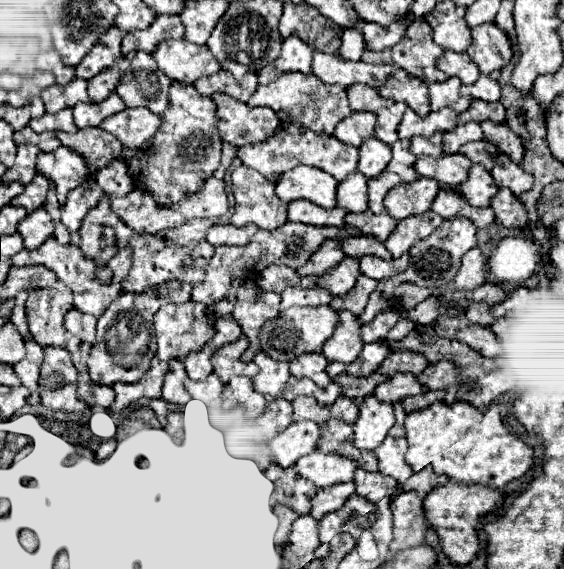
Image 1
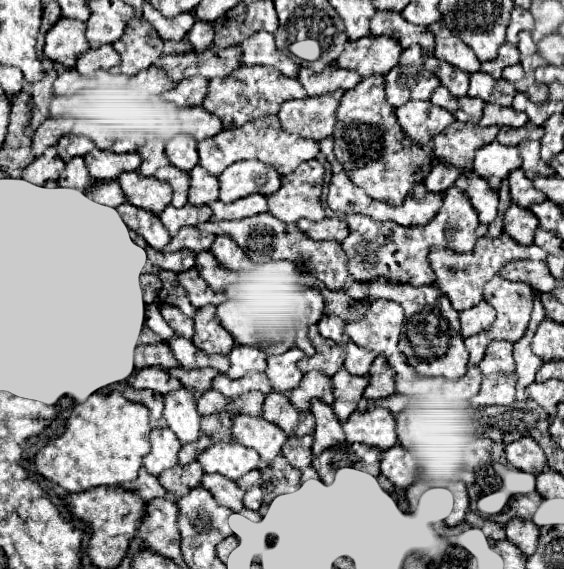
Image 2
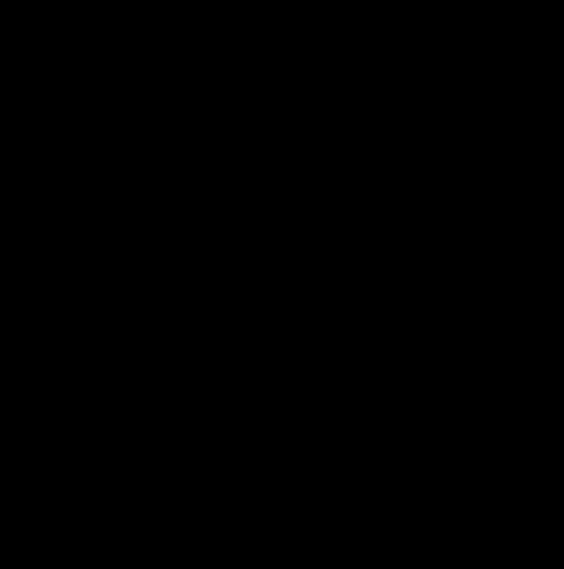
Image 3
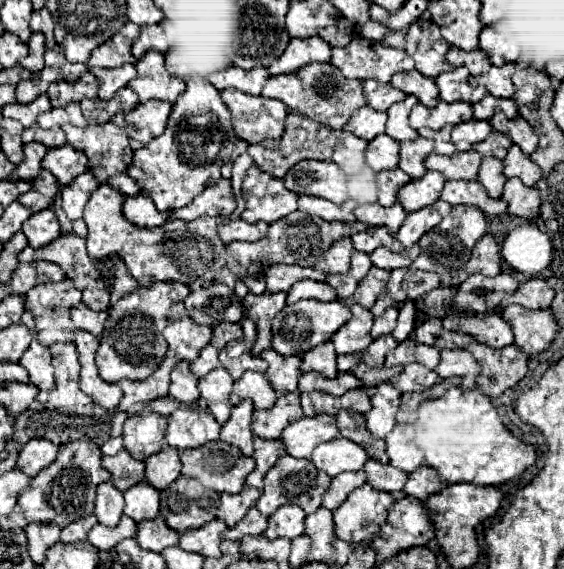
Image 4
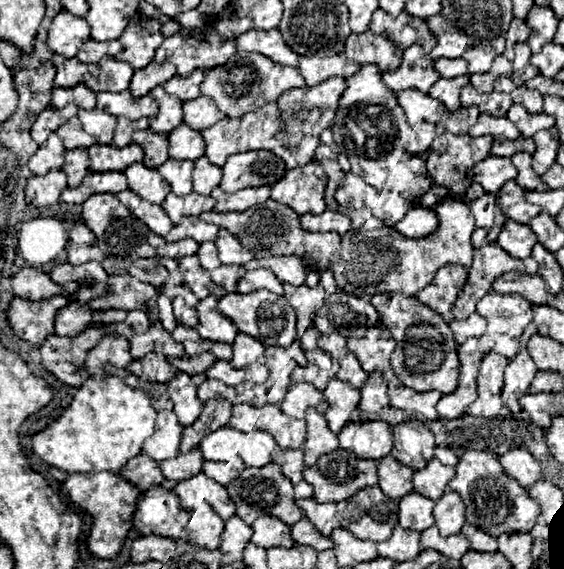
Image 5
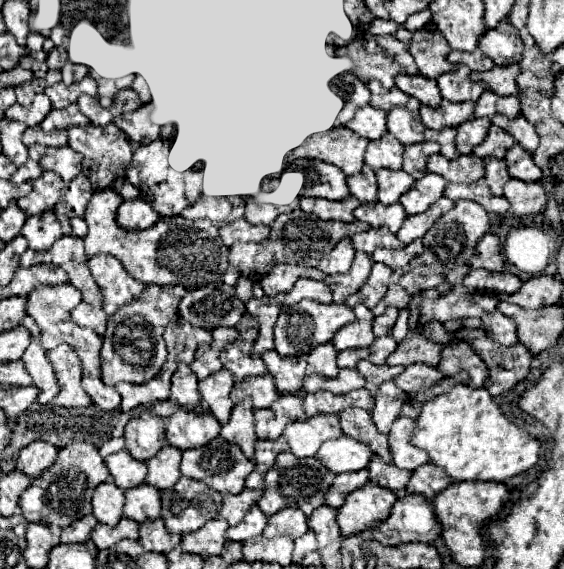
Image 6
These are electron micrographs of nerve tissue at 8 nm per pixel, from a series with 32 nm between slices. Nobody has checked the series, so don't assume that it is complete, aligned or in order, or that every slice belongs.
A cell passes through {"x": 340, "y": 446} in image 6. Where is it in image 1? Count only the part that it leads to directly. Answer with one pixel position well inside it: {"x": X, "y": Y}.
{"x": 323, "y": 469}

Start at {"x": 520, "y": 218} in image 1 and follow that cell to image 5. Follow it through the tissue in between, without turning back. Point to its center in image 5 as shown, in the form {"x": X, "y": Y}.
{"x": 45, "y": 191}

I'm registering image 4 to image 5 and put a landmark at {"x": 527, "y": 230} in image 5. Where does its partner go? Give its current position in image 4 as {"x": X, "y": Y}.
{"x": 30, "y": 220}

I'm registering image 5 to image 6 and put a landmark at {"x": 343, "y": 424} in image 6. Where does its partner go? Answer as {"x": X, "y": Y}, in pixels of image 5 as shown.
{"x": 226, "y": 414}

